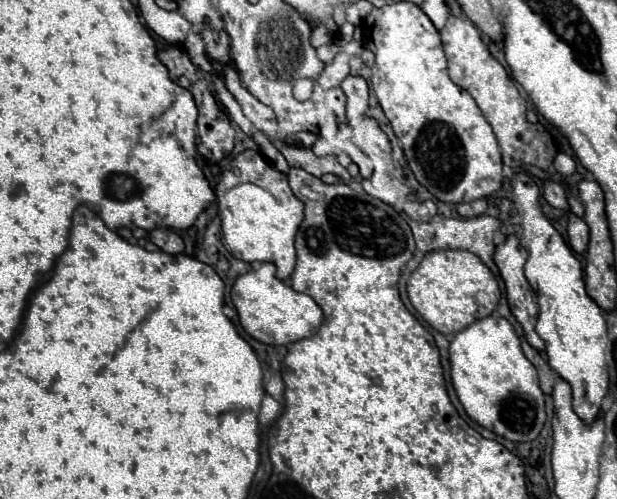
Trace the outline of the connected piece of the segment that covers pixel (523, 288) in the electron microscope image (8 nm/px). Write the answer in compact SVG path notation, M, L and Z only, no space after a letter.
M511 234L505 238L503 244L497 246L497 250L493 254L493 262L497 262L497 268L505 282L509 308L511 308L513 316L525 328L527 342L533 348L543 351L545 342L535 332L538 314L537 298L524 274L527 250L521 246L519 238Z

